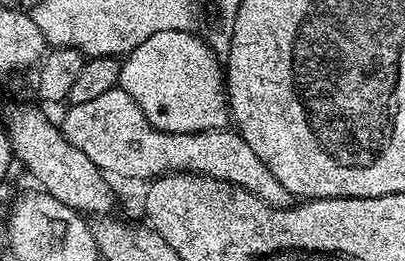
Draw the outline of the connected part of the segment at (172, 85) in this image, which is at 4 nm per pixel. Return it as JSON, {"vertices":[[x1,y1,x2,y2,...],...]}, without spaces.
{"vertices":[[160,30,160,34,152,34,148,42,140,42,121,61,118,87,134,99,150,125,161,132,210,132,214,128,225,129,231,119,223,65,214,57,215,49,203,37,202,41,194,35,193,31]]}

